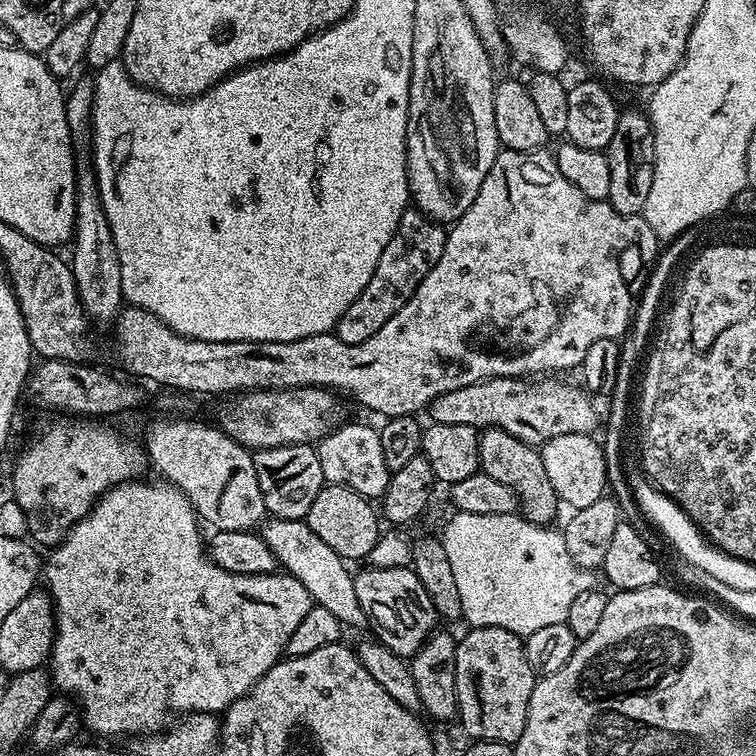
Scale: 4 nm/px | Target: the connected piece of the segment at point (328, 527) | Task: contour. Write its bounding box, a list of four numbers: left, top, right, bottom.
[306,483,382,562]

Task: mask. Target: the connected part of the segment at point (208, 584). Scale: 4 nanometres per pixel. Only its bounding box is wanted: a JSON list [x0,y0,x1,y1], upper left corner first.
[42,478,314,738]

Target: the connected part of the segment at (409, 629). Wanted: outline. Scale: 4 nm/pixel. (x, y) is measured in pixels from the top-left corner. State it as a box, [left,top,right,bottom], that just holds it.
[354,567,438,658]

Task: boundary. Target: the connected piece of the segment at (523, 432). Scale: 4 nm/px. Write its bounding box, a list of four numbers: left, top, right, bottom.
[426,376,596,446]

